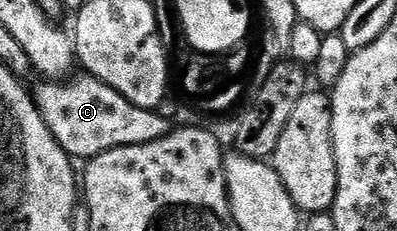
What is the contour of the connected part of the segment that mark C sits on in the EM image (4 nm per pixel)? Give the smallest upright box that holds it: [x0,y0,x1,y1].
[33,73,173,161]

